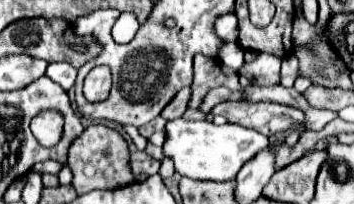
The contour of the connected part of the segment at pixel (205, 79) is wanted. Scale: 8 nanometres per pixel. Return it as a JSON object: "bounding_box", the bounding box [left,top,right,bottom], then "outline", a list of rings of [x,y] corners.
{"bounding_box":[188,55,242,109],"outline":[[[204,55],[194,57],[194,83],[192,83],[192,97],[188,107],[198,109],[204,101],[206,93],[212,87],[228,87],[228,89],[242,89],[238,81],[238,73],[220,65],[220,61],[214,61]]]}

